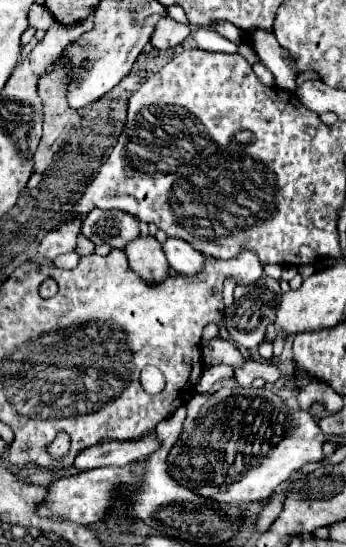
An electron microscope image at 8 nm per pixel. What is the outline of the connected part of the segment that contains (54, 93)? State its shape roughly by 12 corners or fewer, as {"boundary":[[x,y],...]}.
{"boundary":[[70,68],[38,82],[44,134],[34,154],[42,174],[62,146],[62,132],[80,124],[64,96]]}

